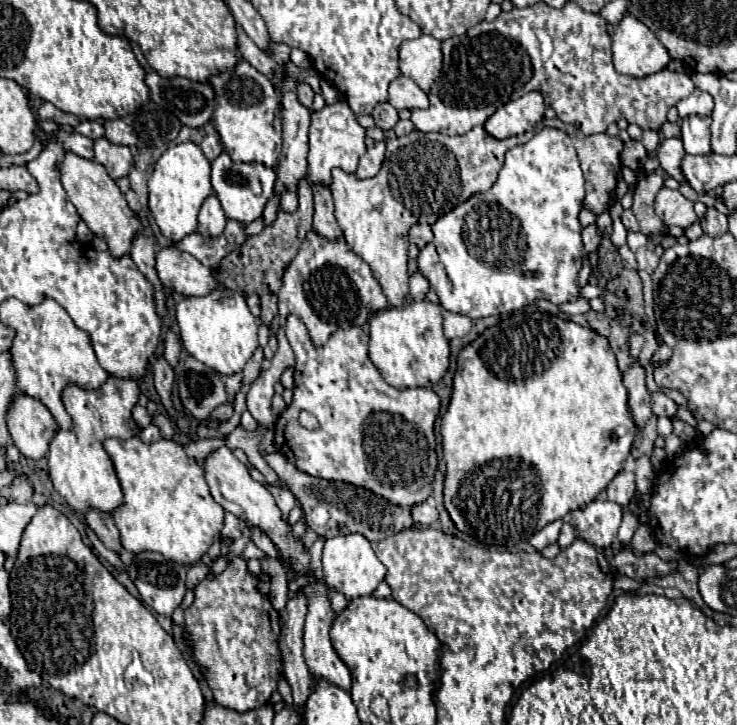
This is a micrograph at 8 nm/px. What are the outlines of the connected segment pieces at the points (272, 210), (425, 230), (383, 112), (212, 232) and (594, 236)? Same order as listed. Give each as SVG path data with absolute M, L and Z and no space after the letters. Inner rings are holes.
M273 196L271 200L269 200L269 204L265 206L265 212L263 212L263 224L265 226L269 226L269 224L273 224L273 220L275 220L275 216L277 216L277 196Z
M415 224L409 230L409 242L413 242L419 250L425 248L431 240L433 240L433 232L431 232L431 226L429 224Z
M381 102L381 104L377 104L371 116L373 116L375 124L377 124L381 130L389 130L389 128L393 128L393 126L397 124L397 120L399 120L397 110L395 110L389 102Z
M213 194L213 196L207 198L207 202L203 204L203 208L199 212L199 228L197 228L197 232L203 234L203 236L217 238L217 236L223 234L225 224L227 224L225 212L223 212L217 196Z
M587 226L587 228L583 228L581 238L583 238L583 260L587 262L589 254L597 250L597 246L599 246L599 242L601 242L601 234L597 232L595 226Z

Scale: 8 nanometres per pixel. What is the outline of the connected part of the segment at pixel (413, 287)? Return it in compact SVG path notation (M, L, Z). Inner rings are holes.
M415 272L411 276L411 282L409 282L409 294L413 300L423 300L429 292L429 280L421 274L421 272Z

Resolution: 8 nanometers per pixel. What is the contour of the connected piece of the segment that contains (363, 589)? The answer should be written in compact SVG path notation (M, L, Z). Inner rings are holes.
M347 534L347 536L335 536L325 540L323 548L323 574L325 582L333 588L343 592L349 600L373 594L373 590L379 586L379 582L385 580L387 568L383 562L375 556L371 542L361 534Z

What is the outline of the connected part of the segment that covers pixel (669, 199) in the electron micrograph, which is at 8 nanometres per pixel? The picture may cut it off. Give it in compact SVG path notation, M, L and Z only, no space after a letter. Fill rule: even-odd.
M669 188L659 190L659 194L655 198L655 214L667 226L687 228L697 220L693 202L687 200L679 190L669 190Z

